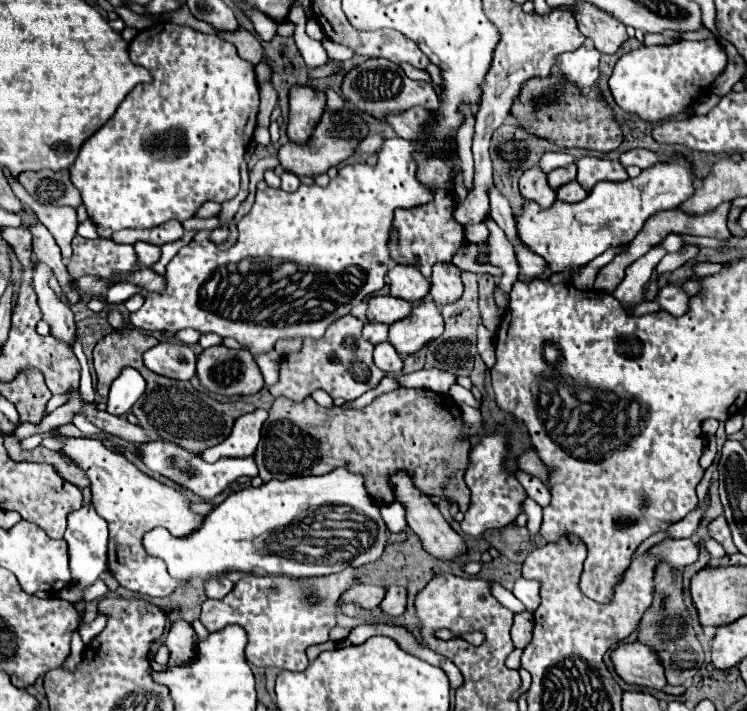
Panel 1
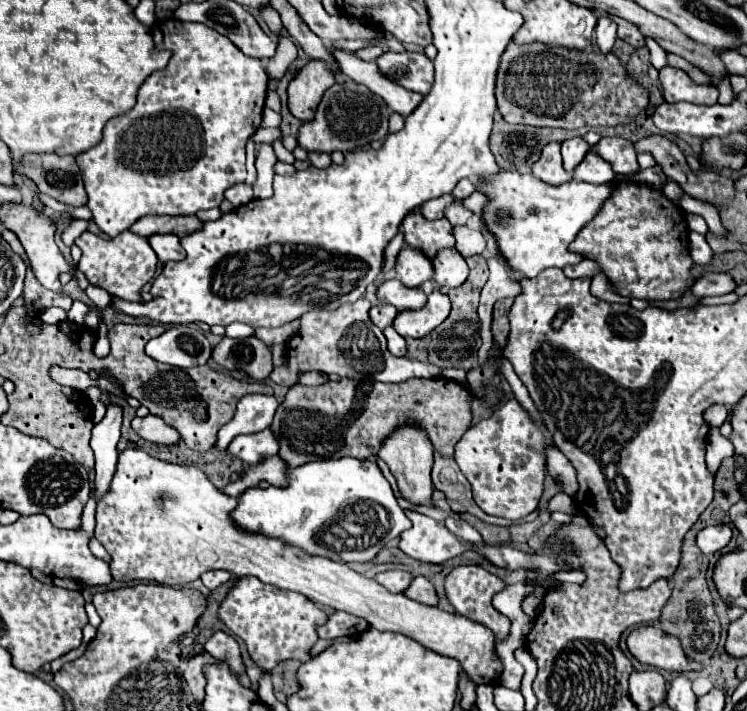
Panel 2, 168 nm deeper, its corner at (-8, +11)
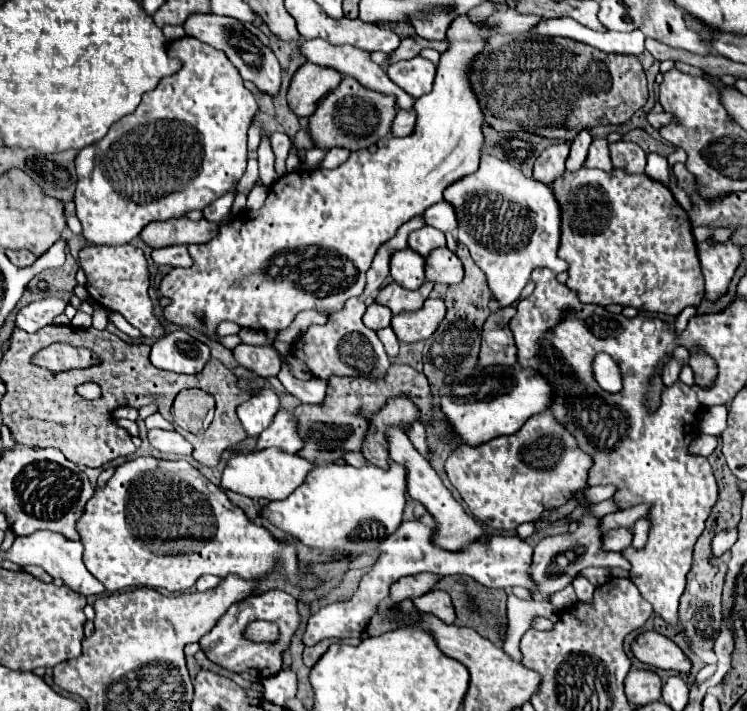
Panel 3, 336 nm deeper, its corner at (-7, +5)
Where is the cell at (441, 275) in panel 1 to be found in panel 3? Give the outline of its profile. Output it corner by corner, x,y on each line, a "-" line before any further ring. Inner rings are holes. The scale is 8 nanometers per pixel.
436,247
432,255
426,257
426,279
432,283
454,285
464,277
460,259
448,247

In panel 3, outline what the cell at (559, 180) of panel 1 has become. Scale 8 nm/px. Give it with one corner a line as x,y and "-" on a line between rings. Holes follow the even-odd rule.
580,131
580,135
572,141
572,149
570,149
570,155
566,159
568,171
578,171
584,165
590,143
592,143
592,135
588,131

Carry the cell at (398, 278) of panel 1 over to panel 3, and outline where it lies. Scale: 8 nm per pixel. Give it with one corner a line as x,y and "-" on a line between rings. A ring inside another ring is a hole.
410,247
394,251
390,257
390,275
406,289
418,289
424,283
424,257

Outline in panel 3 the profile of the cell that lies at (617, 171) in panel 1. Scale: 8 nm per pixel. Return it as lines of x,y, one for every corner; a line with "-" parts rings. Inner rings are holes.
628,141
610,143
610,157
614,167
618,169
626,169
628,173
644,173
646,153
636,143
628,143

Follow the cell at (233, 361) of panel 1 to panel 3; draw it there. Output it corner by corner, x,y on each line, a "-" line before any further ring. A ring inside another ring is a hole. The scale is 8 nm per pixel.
238,345
232,355
242,367
258,373
260,377
276,377
282,367
282,355
274,347

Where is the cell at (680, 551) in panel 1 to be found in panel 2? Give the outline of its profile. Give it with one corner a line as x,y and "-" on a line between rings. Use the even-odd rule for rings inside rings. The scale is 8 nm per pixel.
713,525
713,527
705,527
697,533
697,547
705,553
717,553
719,549
723,549
731,539
731,529
727,525

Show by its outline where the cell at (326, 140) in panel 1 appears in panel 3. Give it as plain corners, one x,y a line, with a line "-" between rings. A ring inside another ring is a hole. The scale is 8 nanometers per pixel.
344,77
342,83
318,103
316,113
310,117
308,129
316,145
322,149
344,147
350,151
358,151
368,149
378,139
390,135
394,115
396,115
396,99
392,99
392,95
380,95
376,91
368,91
366,87
360,87
356,79

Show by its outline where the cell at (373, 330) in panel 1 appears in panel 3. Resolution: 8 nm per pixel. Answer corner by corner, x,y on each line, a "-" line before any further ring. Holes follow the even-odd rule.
372,303
366,309
366,313
364,313
364,323
370,329
374,329
374,331
378,331
382,327
388,327
390,325
390,319
392,319
392,311
388,307
380,305
380,303

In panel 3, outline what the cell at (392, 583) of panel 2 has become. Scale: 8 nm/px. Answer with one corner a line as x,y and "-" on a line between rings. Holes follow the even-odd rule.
418,573
418,575
404,577
404,579
400,579
400,581
396,581
396,583
392,585
392,589
390,589
390,599
392,599
394,603
398,603
398,601
404,601
404,599
420,597
420,595
432,591
440,579
442,579
442,577
432,575
432,573

